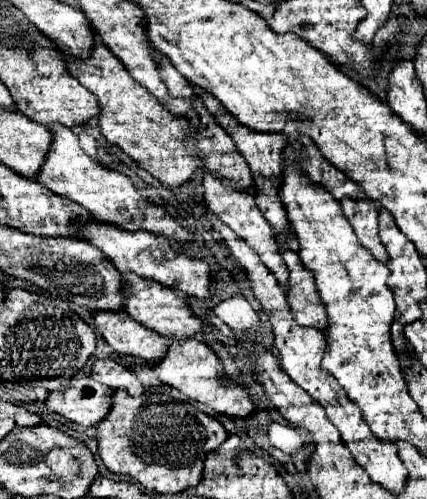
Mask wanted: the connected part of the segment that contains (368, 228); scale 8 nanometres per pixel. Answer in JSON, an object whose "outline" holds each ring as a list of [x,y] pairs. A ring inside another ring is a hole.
{"outline":[[[344,197],[342,209],[346,219],[350,221],[358,241],[382,263],[388,261],[388,253],[384,245],[378,241],[378,211],[380,205],[374,205],[370,201],[354,201],[350,197]]]}

